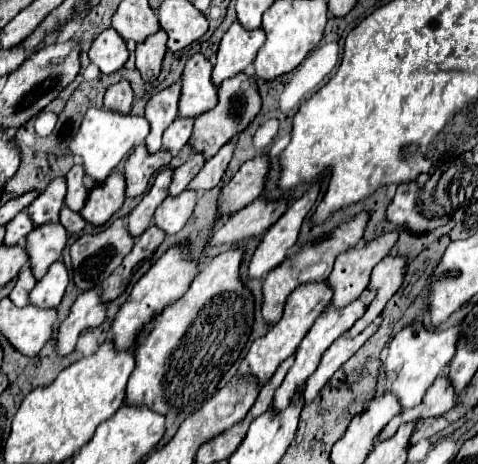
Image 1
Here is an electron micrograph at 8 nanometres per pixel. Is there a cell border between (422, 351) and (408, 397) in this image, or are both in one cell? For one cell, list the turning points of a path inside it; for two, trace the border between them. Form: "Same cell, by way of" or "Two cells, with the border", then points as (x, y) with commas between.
Same cell, by way of (405, 372)

